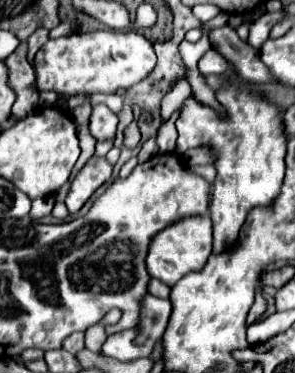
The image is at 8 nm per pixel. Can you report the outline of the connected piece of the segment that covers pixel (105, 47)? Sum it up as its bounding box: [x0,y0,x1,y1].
[35,31,157,93]

